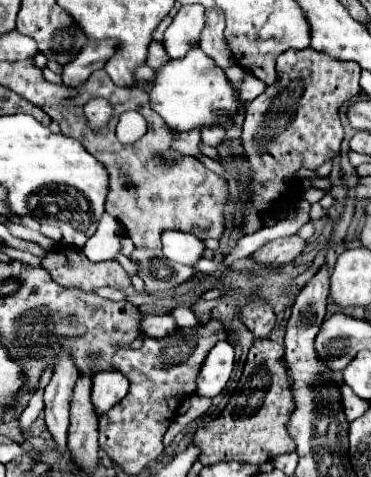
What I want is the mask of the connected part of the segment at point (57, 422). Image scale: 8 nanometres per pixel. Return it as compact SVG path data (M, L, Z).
M68 354L60 356L60 362L54 368L54 376L44 392L44 420L46 428L56 442L56 450L64 456L68 450L68 402L72 400L72 390L80 378L76 366Z

